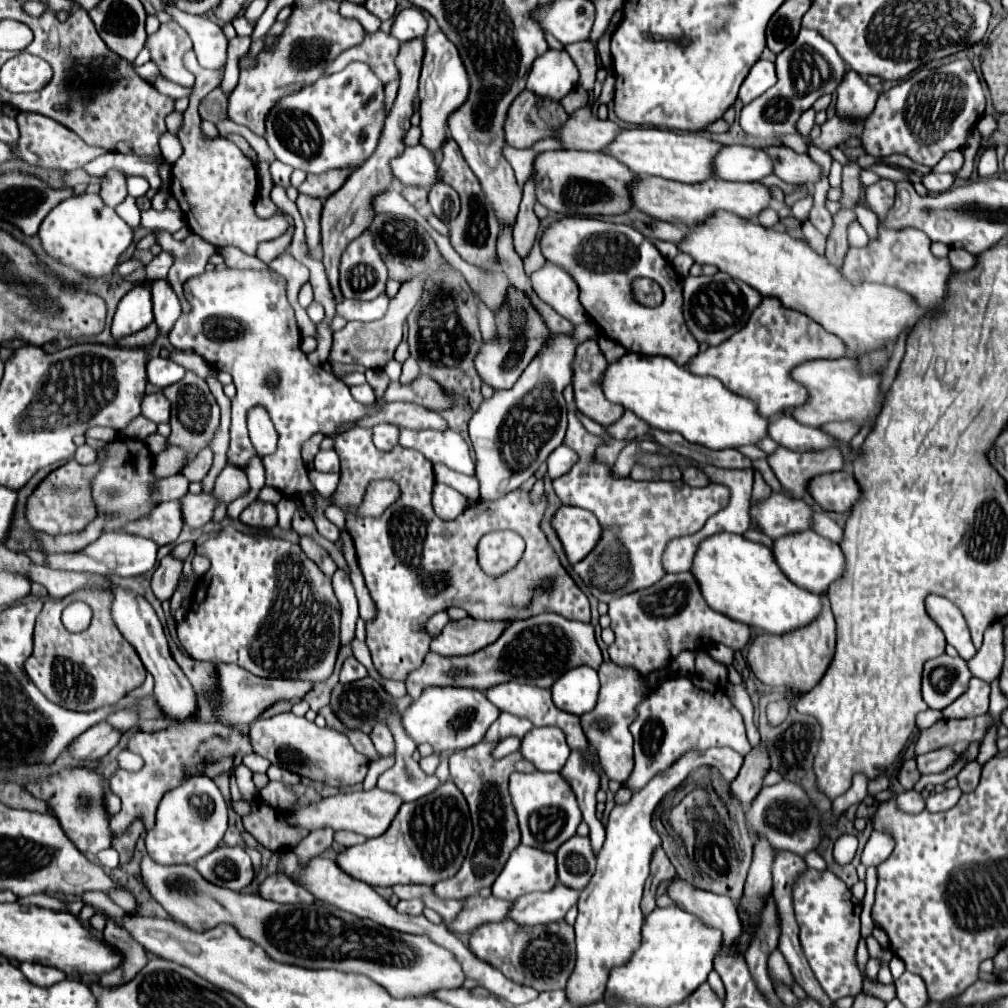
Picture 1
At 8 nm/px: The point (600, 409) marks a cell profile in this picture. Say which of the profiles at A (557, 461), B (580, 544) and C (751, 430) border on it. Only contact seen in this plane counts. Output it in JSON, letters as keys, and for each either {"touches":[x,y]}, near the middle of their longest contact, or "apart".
{"A":"apart","B":"apart","C":{"touches":[603,390]}}

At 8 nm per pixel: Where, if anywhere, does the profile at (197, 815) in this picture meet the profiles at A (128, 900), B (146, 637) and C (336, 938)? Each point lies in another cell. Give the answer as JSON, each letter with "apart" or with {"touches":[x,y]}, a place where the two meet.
{"A":"apart","B":"apart","C":{"touches":[166,865]}}

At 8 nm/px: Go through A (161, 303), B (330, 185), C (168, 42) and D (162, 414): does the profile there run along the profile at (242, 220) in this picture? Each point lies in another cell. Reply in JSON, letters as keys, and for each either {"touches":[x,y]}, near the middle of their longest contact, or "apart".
{"A":"apart","B":"apart","C":{"touches":[187,68]},"D":"apart"}

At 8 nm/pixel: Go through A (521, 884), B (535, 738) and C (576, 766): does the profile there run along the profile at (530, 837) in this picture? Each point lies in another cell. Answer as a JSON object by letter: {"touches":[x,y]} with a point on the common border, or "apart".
{"A":{"touches":[537,847]},"B":{"touches":[548,771]},"C":{"touches":[573,793]}}

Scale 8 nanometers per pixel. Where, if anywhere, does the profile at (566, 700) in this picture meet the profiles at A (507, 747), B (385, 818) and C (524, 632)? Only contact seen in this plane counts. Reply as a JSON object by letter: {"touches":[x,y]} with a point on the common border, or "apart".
{"A":"apart","B":"apart","C":{"touches":[571,669]}}

